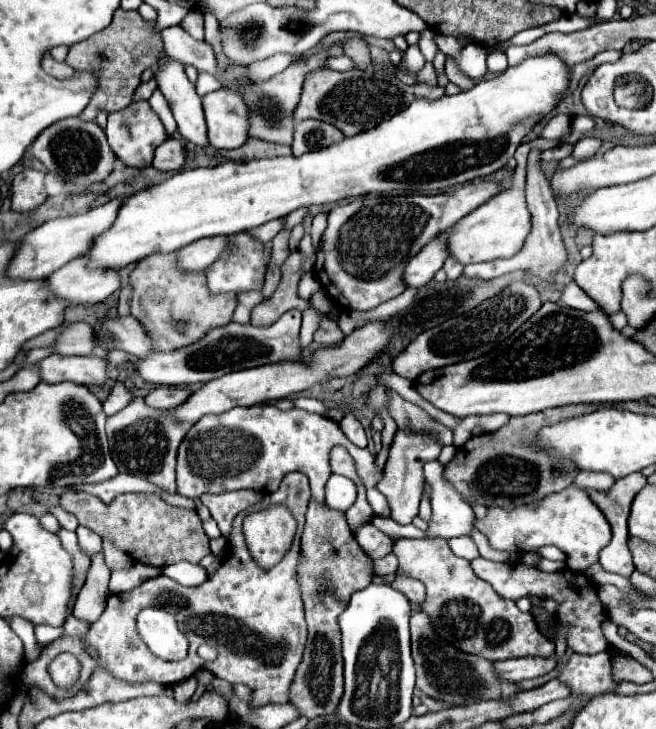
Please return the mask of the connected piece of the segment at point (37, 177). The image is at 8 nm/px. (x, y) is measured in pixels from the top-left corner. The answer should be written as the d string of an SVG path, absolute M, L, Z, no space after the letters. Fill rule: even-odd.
M26 169L18 173L12 181L12 209L30 211L46 201L44 173L36 169Z

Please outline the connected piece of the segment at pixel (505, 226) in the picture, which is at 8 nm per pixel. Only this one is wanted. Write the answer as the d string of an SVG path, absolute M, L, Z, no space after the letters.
M536 139L536 141L526 141L522 143L518 149L516 149L516 171L514 171L514 177L512 177L512 183L508 189L500 191L498 195L494 195L490 201L486 201L486 205L480 205L478 209L474 209L470 215L466 215L462 221L458 221L448 237L448 249L450 249L450 255L454 255L458 261L462 261L464 265L470 265L470 263L480 263L480 261L492 261L492 259L500 259L500 257L512 257L514 253L518 253L530 233L530 211L526 209L526 195L524 195L524 187L526 187L526 157L530 153L532 147L540 147L540 149L548 149L548 145L554 145L554 143L548 143L544 139Z

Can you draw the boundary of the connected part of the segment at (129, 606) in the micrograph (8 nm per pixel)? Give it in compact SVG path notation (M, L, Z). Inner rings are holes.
M288 473L276 493L266 493L260 499L258 509L264 509L274 503L284 503L290 507L292 515L298 521L298 533L296 541L290 549L290 553L270 571L258 569L250 553L246 551L246 541L242 535L242 519L244 515L238 513L232 525L230 533L230 549L228 557L218 565L218 569L196 587L184 587L176 583L170 577L154 577L150 581L144 581L140 587L110 595L106 609L102 617L92 625L90 633L82 639L64 637L54 641L52 647L44 649L42 655L36 661L26 663L22 673L22 685L26 689L32 689L38 685L42 691L56 699L72 697L76 693L74 687L70 689L58 689L58 685L48 675L50 661L60 653L72 653L78 657L82 671L80 679L74 685L84 685L94 671L94 667L102 665L114 673L114 677L124 681L156 681L164 685L174 685L182 679L188 679L194 675L196 669L204 667L212 671L216 677L226 679L228 683L244 683L252 689L252 703L254 707L262 707L268 703L288 703L288 689L294 679L296 667L302 659L302 651L306 645L306 621L304 621L304 605L298 585L298 563L300 563L300 533L304 527L304 513L308 507L308 477L302 473ZM144 607L164 607L176 615L180 631L190 639L190 651L186 659L176 663L166 663L152 655L140 637L136 637L136 615ZM210 617L226 617L224 621L234 623L206 623ZM94 645L98 653L98 663L94 657L88 655L86 647ZM200 645L212 645L218 651L218 657L214 661L204 661L198 657ZM28 675L32 675L32 681L28 681Z

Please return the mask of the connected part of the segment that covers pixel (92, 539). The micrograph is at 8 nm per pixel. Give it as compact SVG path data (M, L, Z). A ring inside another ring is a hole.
M80 525L76 529L76 534L81 551L86 553L86 557L94 557L94 555L102 553L102 539L94 531Z

